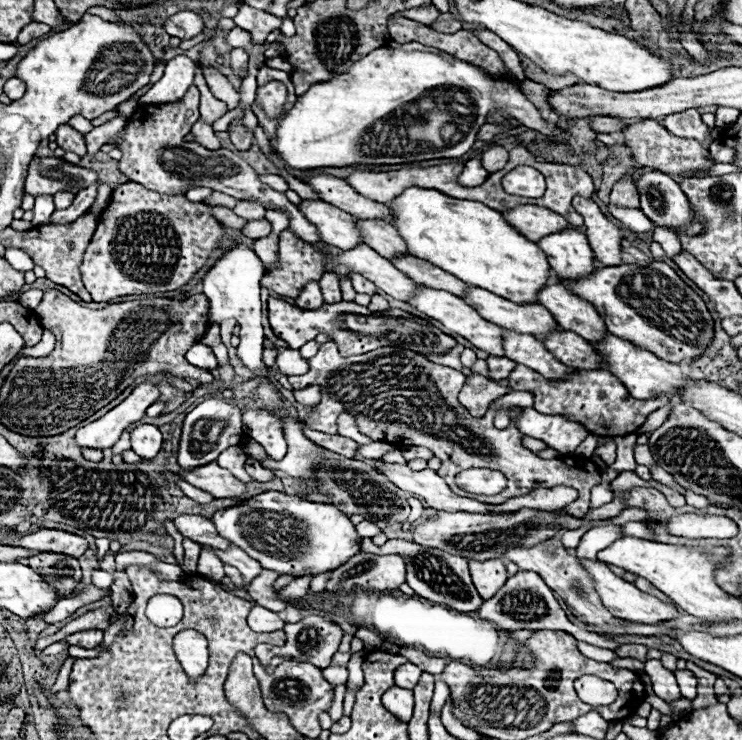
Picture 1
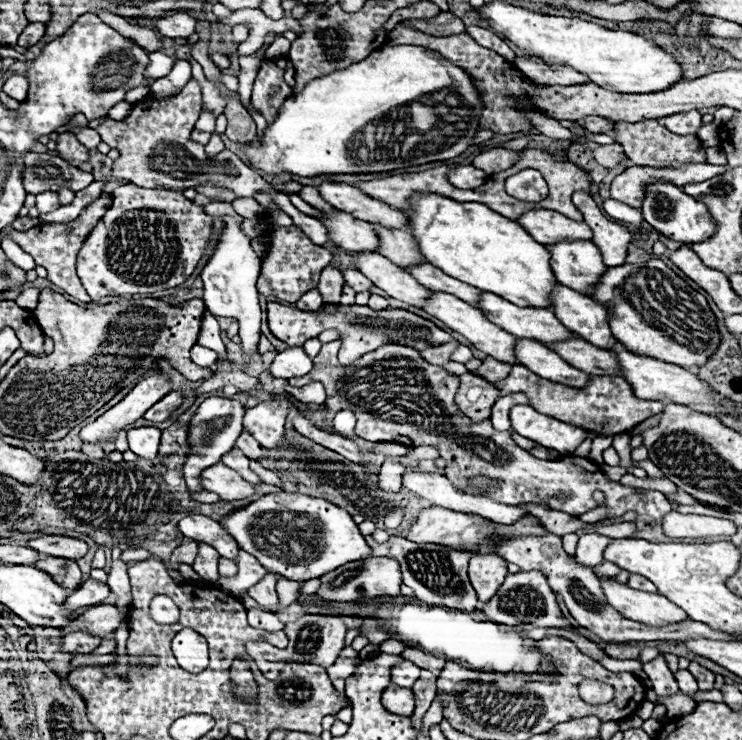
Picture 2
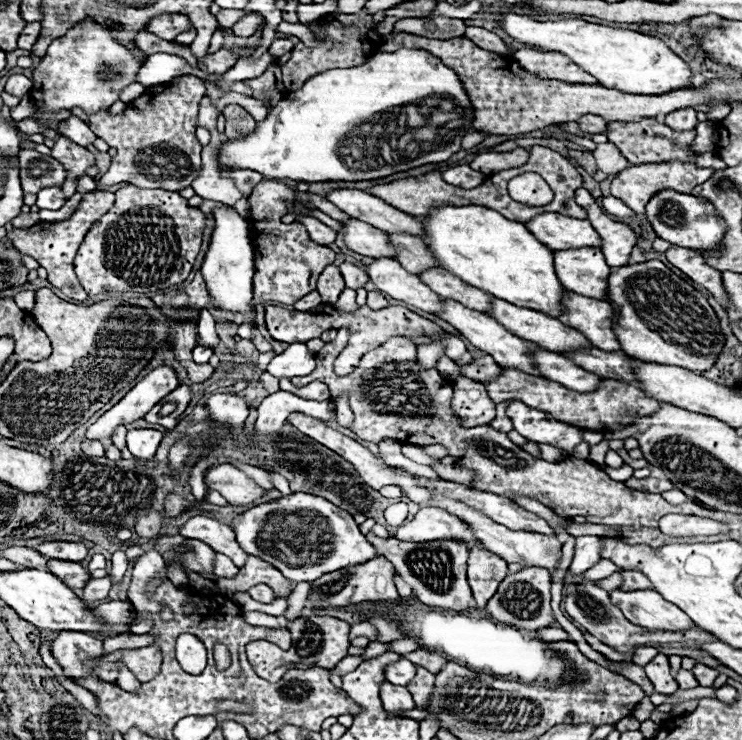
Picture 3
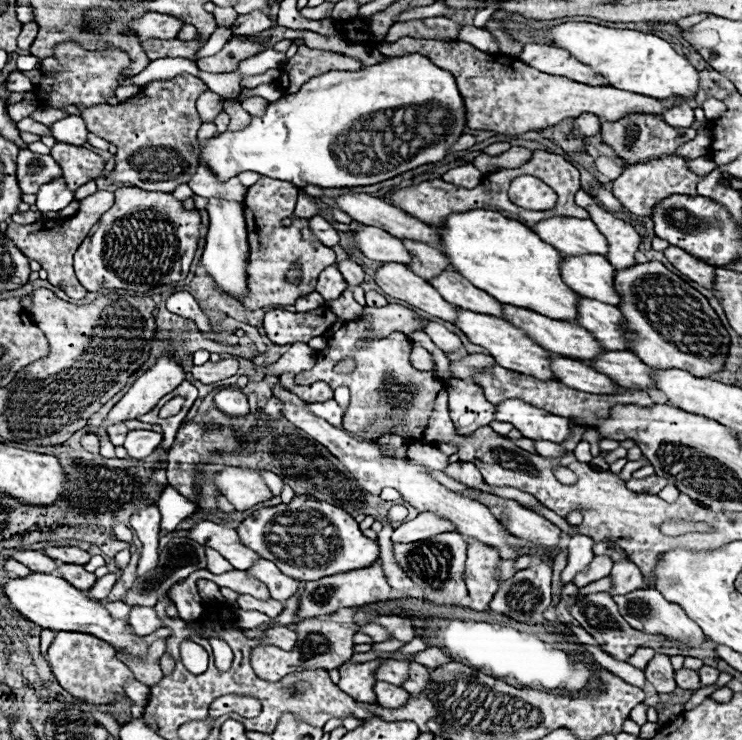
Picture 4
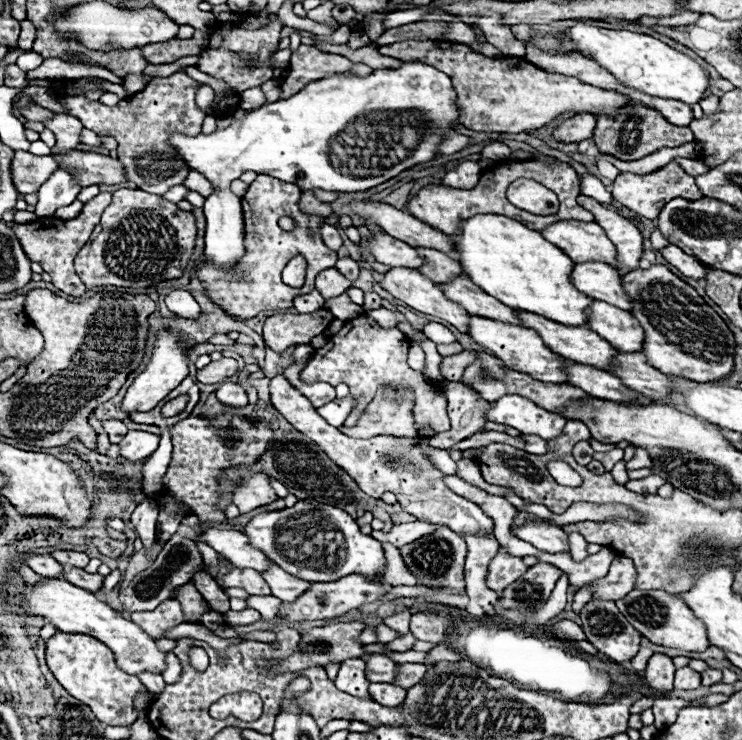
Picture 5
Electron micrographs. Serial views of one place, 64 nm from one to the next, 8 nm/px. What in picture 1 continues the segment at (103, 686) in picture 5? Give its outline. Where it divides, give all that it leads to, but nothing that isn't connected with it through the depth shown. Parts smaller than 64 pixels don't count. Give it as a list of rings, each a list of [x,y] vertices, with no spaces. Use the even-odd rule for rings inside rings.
[[[80,630],[66,636],[68,644],[82,646],[82,648],[96,648],[102,644],[102,630]]]

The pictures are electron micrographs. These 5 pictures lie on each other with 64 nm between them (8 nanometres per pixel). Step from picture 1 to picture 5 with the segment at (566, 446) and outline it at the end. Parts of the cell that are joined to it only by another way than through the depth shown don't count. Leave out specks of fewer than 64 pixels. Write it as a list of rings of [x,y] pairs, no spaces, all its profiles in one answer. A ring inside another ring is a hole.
[[[504,396],[492,404],[486,414],[490,422],[506,424],[520,430],[526,436],[540,436],[544,440],[552,440],[562,434],[566,418],[552,414],[544,408],[538,408],[534,402],[522,396]]]

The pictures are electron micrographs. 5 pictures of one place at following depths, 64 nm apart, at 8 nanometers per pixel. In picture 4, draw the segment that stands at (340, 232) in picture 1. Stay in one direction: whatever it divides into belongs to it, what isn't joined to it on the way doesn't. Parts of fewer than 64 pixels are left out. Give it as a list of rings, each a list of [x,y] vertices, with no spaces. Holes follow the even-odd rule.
[[[358,224],[356,230],[352,232],[352,244],[370,260],[378,260],[378,262],[394,260],[402,264],[410,262],[410,256],[406,254],[406,248],[402,246],[402,242],[392,234],[374,226]]]

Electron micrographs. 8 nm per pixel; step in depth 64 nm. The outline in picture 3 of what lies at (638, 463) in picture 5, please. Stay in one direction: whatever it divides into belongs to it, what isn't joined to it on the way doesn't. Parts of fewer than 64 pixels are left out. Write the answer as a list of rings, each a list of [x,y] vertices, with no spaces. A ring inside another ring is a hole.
[[[624,464],[622,468],[614,468],[614,470],[608,468],[608,470],[606,470],[606,474],[608,474],[612,480],[616,480],[616,482],[624,482],[624,480],[628,480],[628,478],[632,476],[632,472],[634,472],[634,470],[632,470],[628,464]]]

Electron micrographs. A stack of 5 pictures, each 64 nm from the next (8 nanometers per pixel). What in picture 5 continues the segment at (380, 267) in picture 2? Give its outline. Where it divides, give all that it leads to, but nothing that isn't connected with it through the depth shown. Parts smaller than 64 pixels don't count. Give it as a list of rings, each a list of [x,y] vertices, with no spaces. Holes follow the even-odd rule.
[[[390,268],[382,274],[380,286],[394,298],[406,302],[410,308],[430,316],[438,316],[456,326],[460,332],[466,332],[468,312],[460,304],[452,304],[452,300],[446,300],[438,284],[422,276],[418,270]]]

